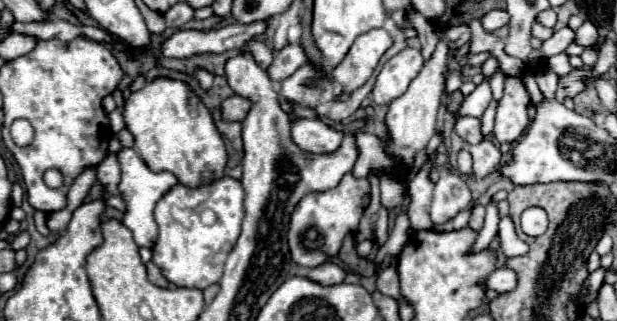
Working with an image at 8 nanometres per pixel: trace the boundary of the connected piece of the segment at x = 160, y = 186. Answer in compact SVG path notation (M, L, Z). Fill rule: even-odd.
M123 148L117 156L119 156L119 162L121 162L119 192L121 192L121 198L125 202L123 224L133 232L137 246L153 248L153 242L157 240L157 224L155 224L155 218L153 218L153 208L161 200L161 194L165 194L165 190L171 190L177 184L177 178L171 172L151 172L145 166L145 162L131 148Z

